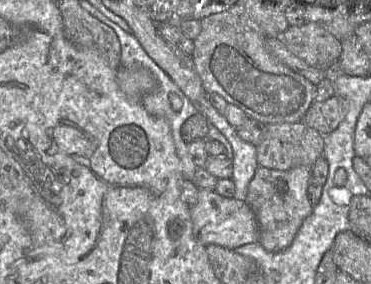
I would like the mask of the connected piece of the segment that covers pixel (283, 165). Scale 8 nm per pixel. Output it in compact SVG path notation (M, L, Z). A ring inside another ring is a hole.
M302 121L268 124L264 139L256 146L257 162L258 166L280 171L300 166L312 168L316 160L322 156L323 148L324 135Z

